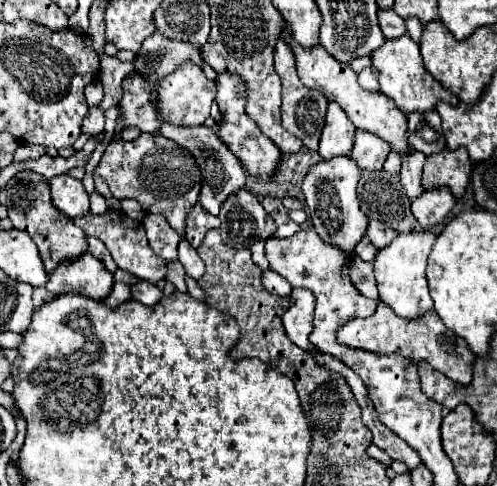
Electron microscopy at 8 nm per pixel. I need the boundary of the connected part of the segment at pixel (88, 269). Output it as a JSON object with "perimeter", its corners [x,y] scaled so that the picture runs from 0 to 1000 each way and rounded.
{"perimeter":[[[169,519],[157,531],[117,543],[93,580],[93,597],[113,609],[145,601],[185,617],[205,617],[217,609],[225,584],[229,572],[209,551],[209,543],[181,519]]]}

